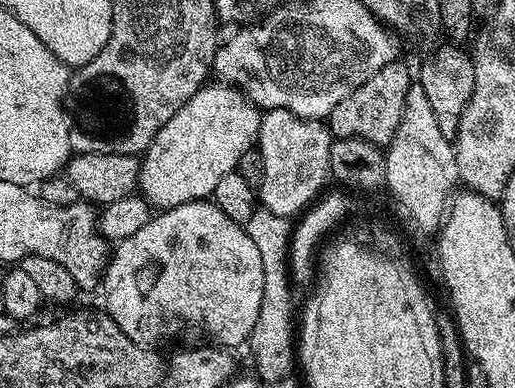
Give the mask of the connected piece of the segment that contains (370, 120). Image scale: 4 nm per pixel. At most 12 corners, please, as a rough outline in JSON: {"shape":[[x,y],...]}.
{"shape":[[383,66],[327,118],[338,140],[387,146],[411,83]]}

